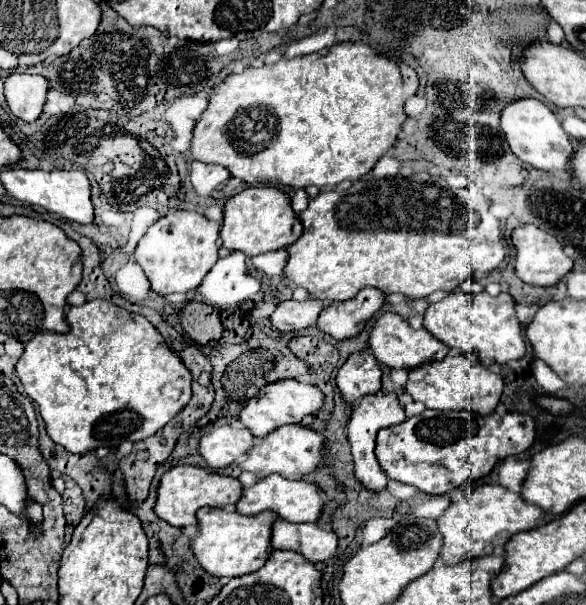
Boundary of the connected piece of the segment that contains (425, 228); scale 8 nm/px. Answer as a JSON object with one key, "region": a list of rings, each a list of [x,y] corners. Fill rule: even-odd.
{"region":[[[396,176],[396,178],[388,178],[388,180],[362,180],[362,182],[354,182],[348,190],[328,190],[328,192],[320,192],[316,198],[310,200],[308,208],[300,214],[302,226],[304,226],[304,234],[300,236],[298,242],[294,242],[292,246],[288,246],[288,264],[284,266],[284,278],[288,278],[294,286],[308,290],[310,296],[322,300],[322,302],[342,302],[348,300],[352,296],[356,296],[362,288],[372,286],[382,290],[384,294],[392,294],[392,292],[400,292],[406,298],[426,298],[436,290],[444,290],[444,292],[452,292],[456,286],[460,286],[464,280],[468,280],[474,274],[482,274],[482,272],[492,272],[506,256],[506,248],[500,242],[500,222],[490,216],[488,212],[490,200],[464,200],[464,190],[452,188],[448,186],[446,180],[438,178],[438,180],[410,180],[404,176]]]}

